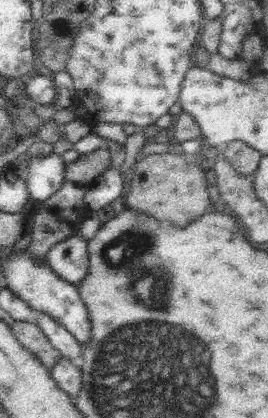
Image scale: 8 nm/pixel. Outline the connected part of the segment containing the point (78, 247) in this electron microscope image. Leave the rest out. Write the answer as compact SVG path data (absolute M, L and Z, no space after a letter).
M82 233L78 234L56 245L48 259L60 277L81 286L90 275L91 253L89 241L86 241Z

